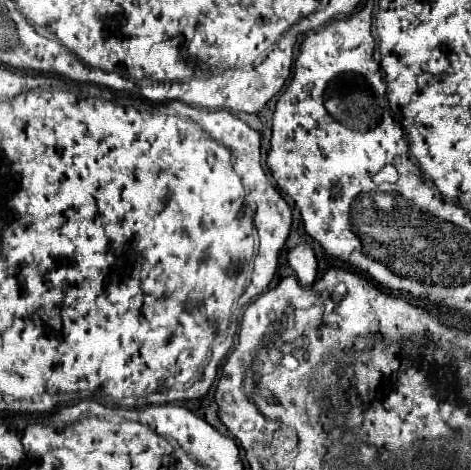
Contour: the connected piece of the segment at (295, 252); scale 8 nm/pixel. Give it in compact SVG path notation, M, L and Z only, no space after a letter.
M299 244L289 250L289 266L297 272L297 278L303 286L311 286L317 278L317 260L309 244Z

